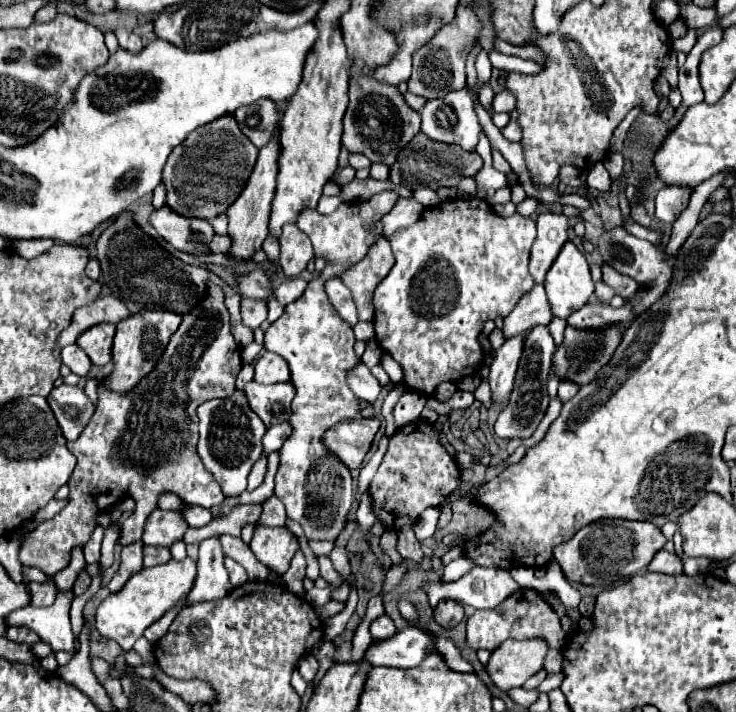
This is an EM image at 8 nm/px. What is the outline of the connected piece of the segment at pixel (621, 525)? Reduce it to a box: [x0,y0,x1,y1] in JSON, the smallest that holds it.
[554,519,666,585]

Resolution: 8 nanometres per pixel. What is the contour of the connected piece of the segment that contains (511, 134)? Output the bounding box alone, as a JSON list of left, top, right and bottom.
[502,119,522,141]

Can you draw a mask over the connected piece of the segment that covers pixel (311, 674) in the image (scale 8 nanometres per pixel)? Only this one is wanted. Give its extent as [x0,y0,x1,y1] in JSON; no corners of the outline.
[298,655,318,681]

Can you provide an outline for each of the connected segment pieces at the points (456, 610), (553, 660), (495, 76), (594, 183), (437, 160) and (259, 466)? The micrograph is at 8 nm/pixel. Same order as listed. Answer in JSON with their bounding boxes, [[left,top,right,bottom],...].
[[434,599,464,629],[544,649,562,673],[488,69,508,95],[586,162,612,192],[388,133,484,191],[248,455,266,491]]

